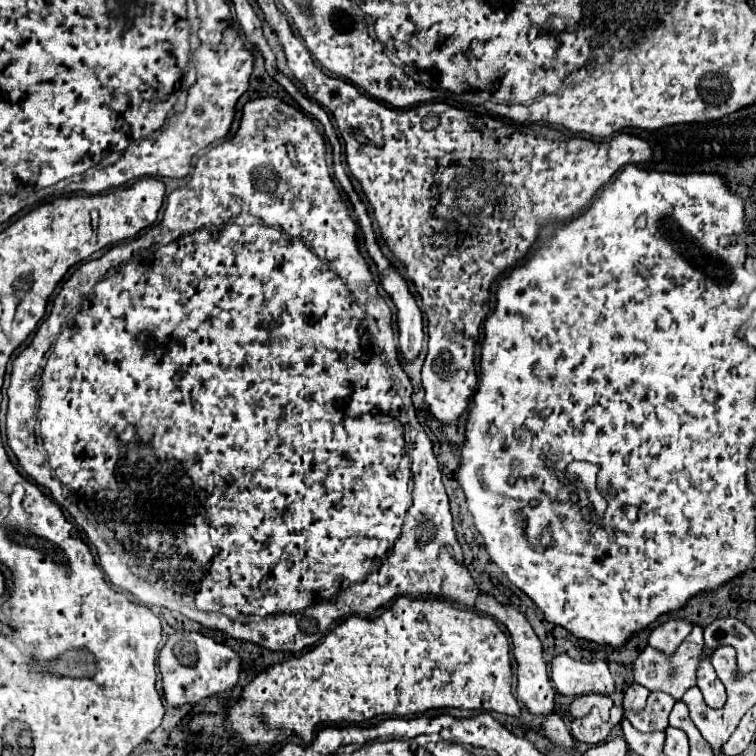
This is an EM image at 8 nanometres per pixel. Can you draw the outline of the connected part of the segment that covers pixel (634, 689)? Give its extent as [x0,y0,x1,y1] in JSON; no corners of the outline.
[623,683,650,711]

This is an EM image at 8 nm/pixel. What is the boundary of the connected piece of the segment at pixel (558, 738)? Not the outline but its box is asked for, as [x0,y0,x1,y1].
[543,713,575,747]

